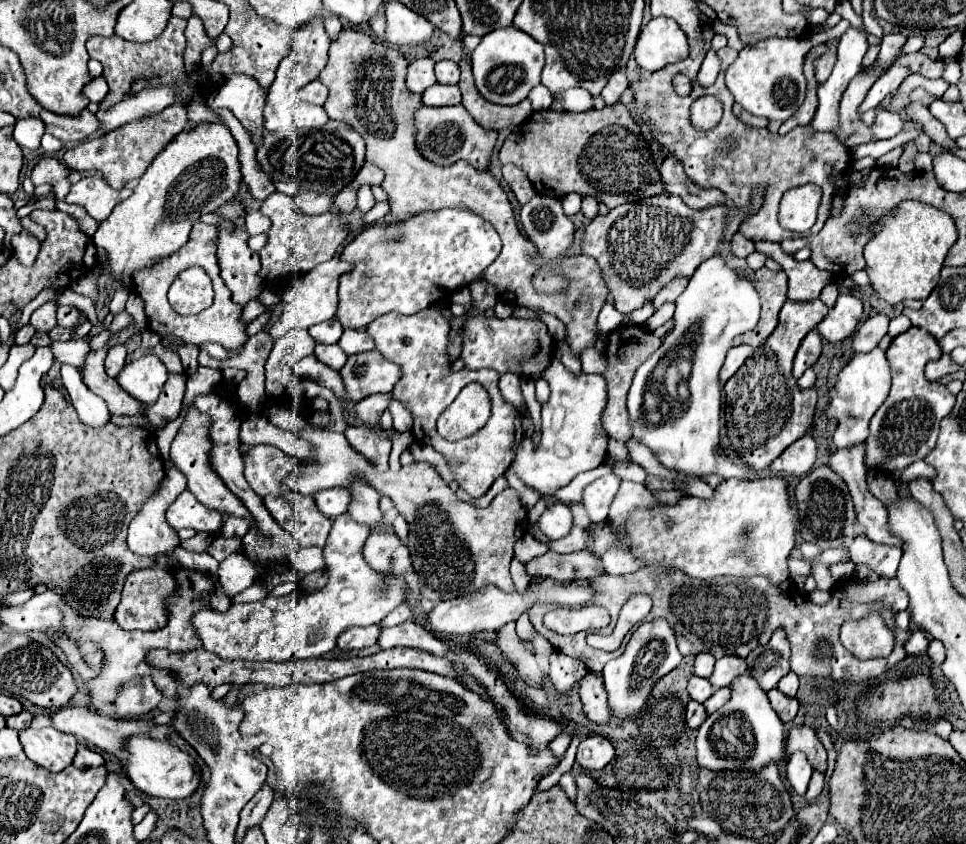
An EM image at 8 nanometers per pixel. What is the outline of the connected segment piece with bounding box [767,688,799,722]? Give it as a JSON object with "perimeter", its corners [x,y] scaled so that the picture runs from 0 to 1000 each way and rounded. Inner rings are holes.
{"perimeter":[[[804,815],[796,818],[796,832],[798,832],[798,839],[804,844],[804,848],[811,853],[811,855],[817,855],[823,851],[825,841],[827,841],[827,832],[825,827],[817,827],[813,822],[808,822]]]}

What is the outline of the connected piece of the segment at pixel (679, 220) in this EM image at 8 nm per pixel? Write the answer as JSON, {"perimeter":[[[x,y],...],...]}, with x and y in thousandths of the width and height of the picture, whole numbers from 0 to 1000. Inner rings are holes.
{"perimeter":[[[784,223],[784,225],[780,225],[773,246],[761,246],[761,244],[748,242],[748,244],[738,244],[734,249],[715,249],[713,244],[709,244],[705,239],[705,235],[690,232],[690,230],[668,235],[661,239],[651,239],[651,242],[635,246],[628,256],[622,256],[622,254],[616,256],[606,268],[604,284],[601,284],[601,301],[608,301],[618,308],[618,313],[622,318],[622,327],[626,329],[626,336],[630,339],[630,346],[635,351],[635,360],[645,372],[651,372],[651,370],[664,365],[670,355],[676,355],[676,351],[699,327],[715,329],[726,310],[734,308],[742,301],[751,303],[756,318],[771,320],[773,329],[782,334],[782,321],[774,316],[771,307],[764,306],[757,300],[756,287],[757,280],[765,273],[765,268],[788,246],[790,232],[792,232],[792,223]]]}

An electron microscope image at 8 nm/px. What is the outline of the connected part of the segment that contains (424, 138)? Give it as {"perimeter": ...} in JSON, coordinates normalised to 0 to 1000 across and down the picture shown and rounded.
{"perimeter":[[[477,123],[461,126],[461,128],[444,128],[444,126],[432,128],[430,152],[432,152],[432,159],[430,159],[432,178],[444,192],[448,192],[452,197],[465,197],[469,192],[479,190],[479,192],[486,192],[496,204],[506,201],[508,180],[514,168],[514,156],[498,152]]]}

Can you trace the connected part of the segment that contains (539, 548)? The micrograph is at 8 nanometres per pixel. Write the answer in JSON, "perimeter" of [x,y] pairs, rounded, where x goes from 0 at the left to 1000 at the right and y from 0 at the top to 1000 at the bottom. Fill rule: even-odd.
{"perimeter":[[[546,632],[533,643],[532,660],[545,668],[552,661],[564,656],[567,652],[566,646],[561,645],[553,639],[549,632]]]}

